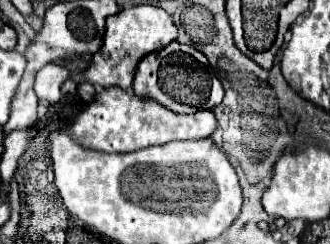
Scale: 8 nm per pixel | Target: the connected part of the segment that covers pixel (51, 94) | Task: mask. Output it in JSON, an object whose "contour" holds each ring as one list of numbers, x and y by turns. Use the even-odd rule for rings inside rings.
{"contour":[[49,63,35,73,35,95,47,103,57,103,61,95,61,85,71,79,71,69,67,65]]}

